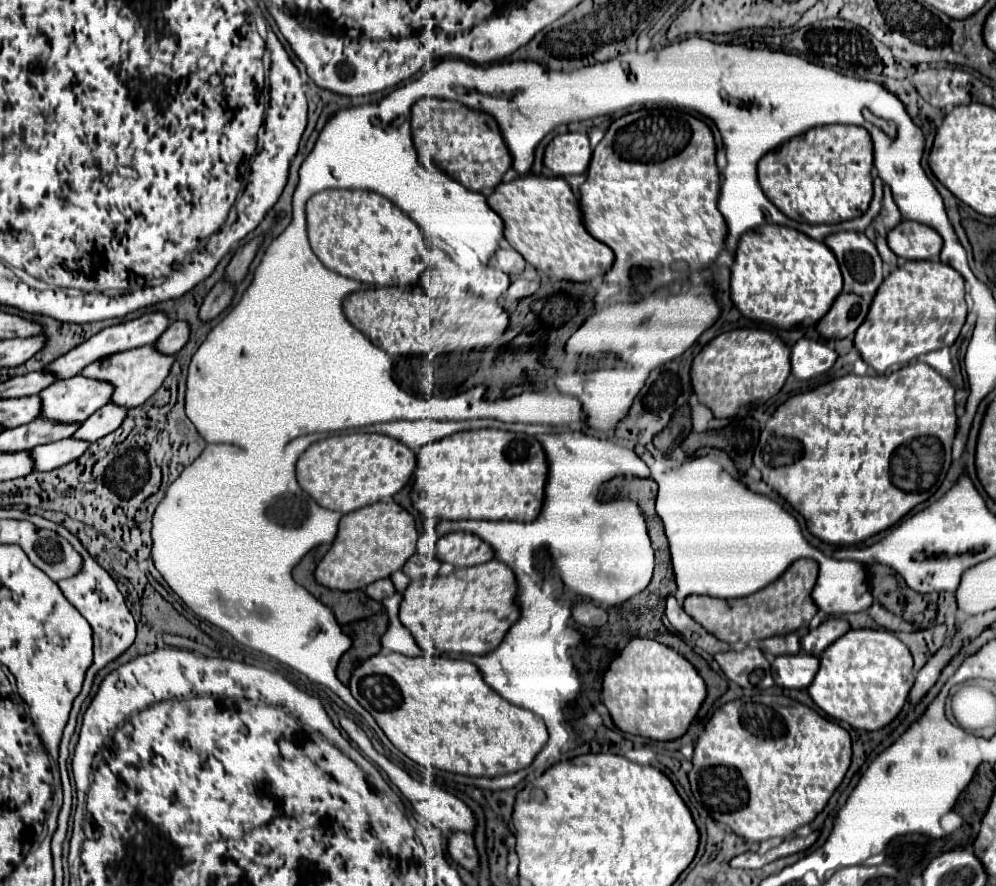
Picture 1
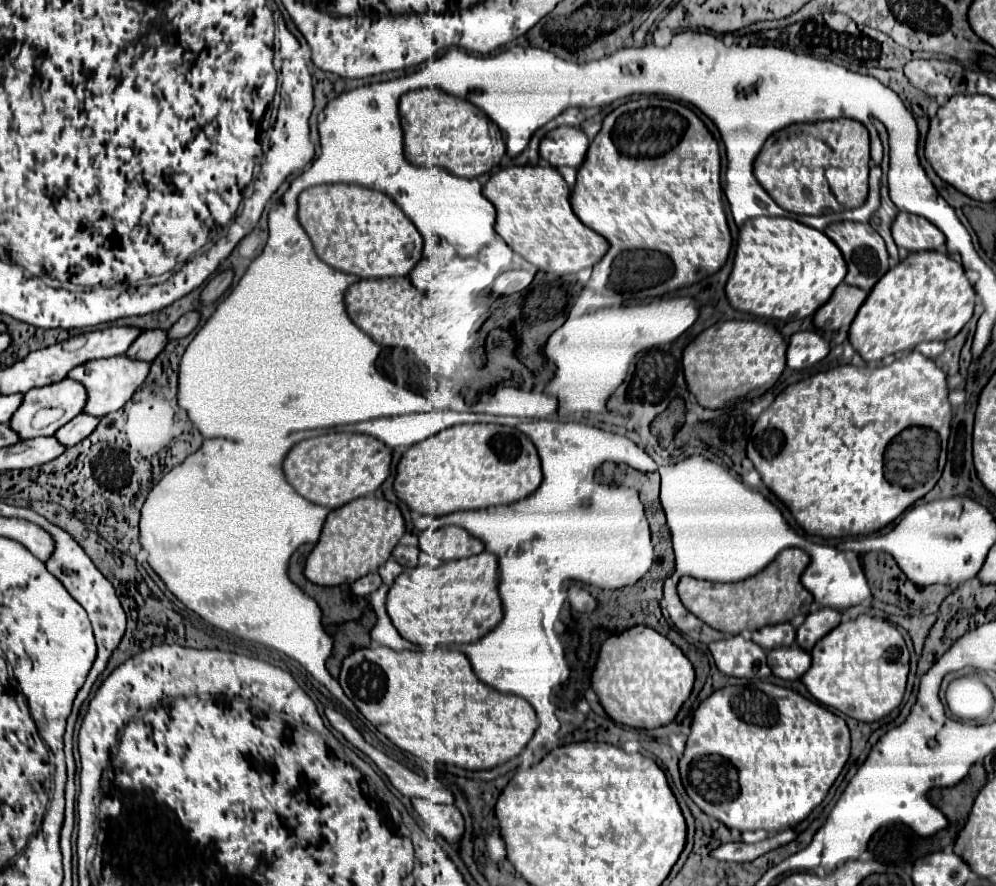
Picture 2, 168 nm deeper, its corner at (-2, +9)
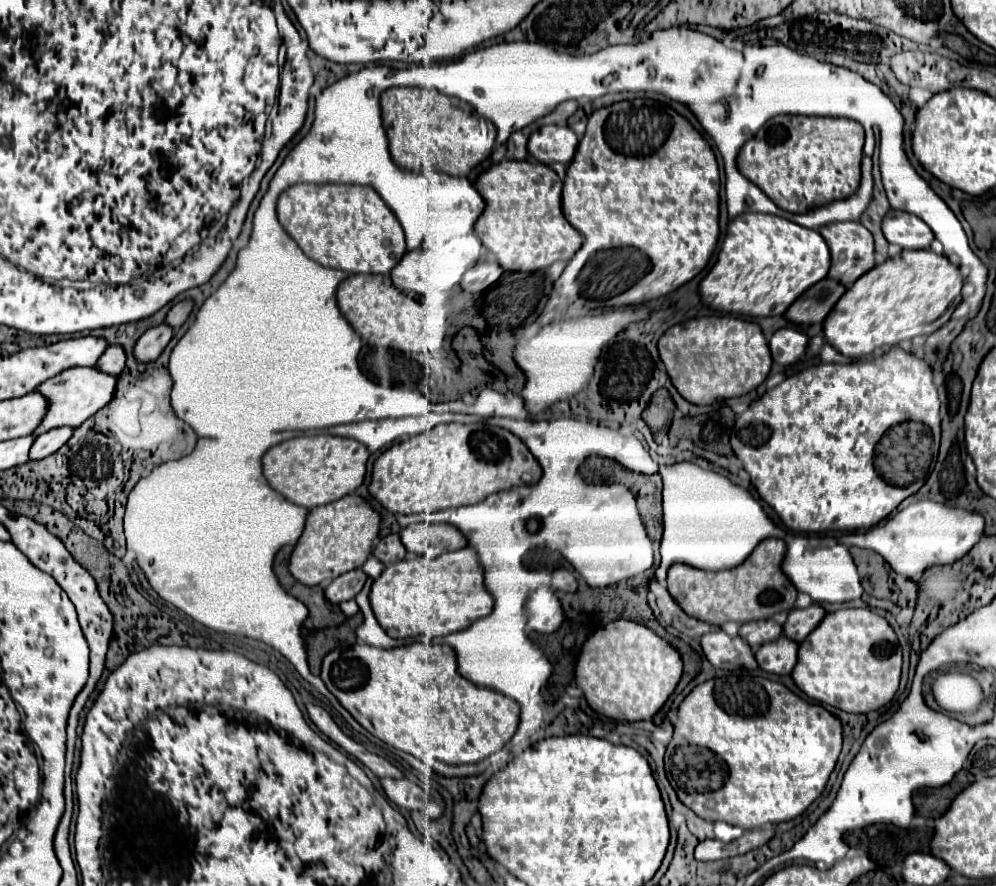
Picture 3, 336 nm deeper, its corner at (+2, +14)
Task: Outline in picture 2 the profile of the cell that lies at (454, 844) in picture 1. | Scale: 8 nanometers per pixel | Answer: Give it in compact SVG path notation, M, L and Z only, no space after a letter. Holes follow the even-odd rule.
M417 798L417 800L413 800L413 808L447 842L457 844L463 838L465 820L463 820L461 812L457 810L457 806L437 806L437 804L431 804L429 800Z

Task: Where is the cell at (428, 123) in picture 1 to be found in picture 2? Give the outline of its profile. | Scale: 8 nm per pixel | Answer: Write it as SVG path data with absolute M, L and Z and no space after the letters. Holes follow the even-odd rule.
M439 88L407 92L399 100L401 128L405 134L405 156L411 164L441 166L461 178L477 178L499 166L505 142L497 124L471 102L451 96Z

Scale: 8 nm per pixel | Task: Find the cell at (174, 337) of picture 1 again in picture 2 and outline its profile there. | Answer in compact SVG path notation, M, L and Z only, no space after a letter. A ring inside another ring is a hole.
M155 328L155 330L145 330L135 344L129 346L127 354L129 358L135 358L135 360L145 360L145 362L151 362L155 360L161 350L169 344L169 336L167 336L167 330L161 330L161 328Z

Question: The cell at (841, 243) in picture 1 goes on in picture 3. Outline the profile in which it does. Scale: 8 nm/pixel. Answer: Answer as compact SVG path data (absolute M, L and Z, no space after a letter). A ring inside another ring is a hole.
M857 221L825 225L819 229L819 235L825 239L831 253L827 277L839 281L843 287L849 287L863 273L875 267L873 237L863 229L863 225L857 225Z

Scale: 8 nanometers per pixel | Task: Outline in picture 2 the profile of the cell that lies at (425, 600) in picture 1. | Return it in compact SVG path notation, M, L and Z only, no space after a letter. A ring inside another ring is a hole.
M483 552L471 558L445 562L439 568L405 568L387 594L387 612L393 616L393 624L399 626L399 634L413 644L435 648L443 644L477 642L489 634L503 618L503 604L499 598L499 560L491 552Z

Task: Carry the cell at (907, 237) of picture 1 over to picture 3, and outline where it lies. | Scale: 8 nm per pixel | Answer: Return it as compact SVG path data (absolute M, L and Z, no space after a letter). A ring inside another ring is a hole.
M889 211L881 229L885 239L901 249L929 249L933 241L931 229L919 217L905 211Z

